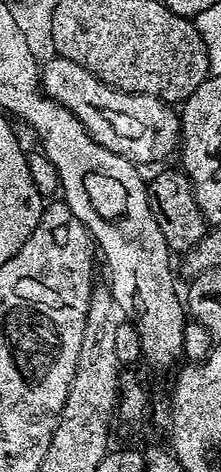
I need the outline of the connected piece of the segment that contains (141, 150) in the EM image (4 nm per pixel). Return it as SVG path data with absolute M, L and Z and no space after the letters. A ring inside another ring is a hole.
M52 55L40 69L40 89L51 101L73 114L89 135L102 147L122 155L137 166L151 161L163 162L177 152L180 143L180 118L167 101L154 95L124 93L121 89L102 83L86 67L70 63L70 59Z

